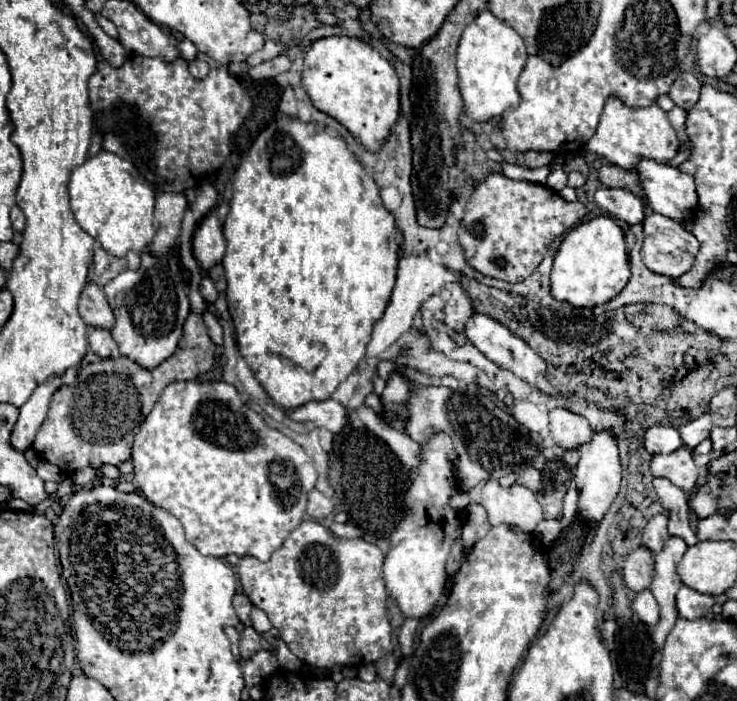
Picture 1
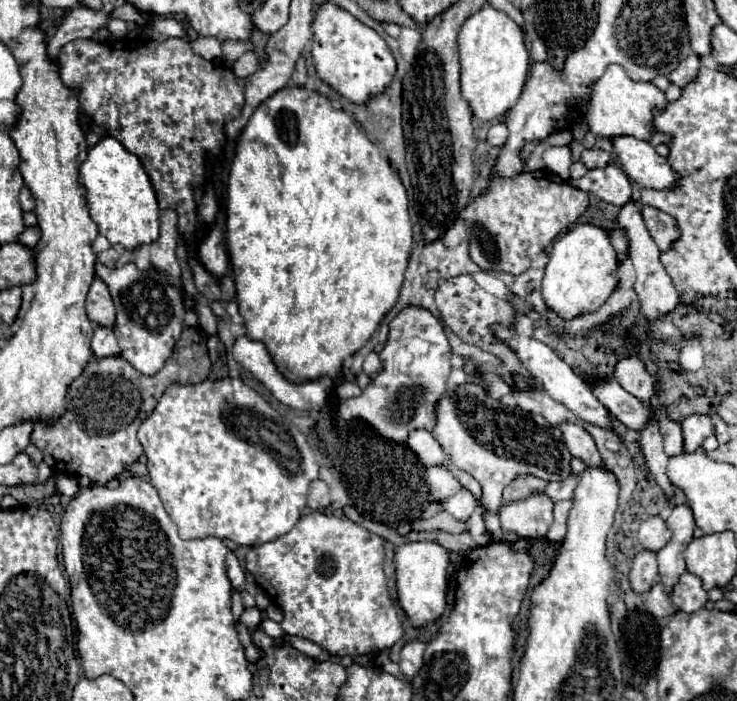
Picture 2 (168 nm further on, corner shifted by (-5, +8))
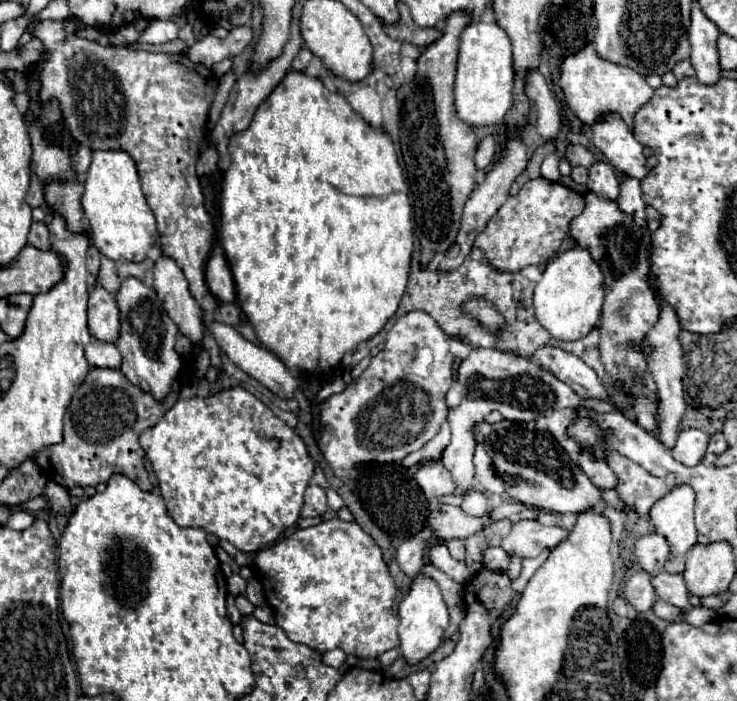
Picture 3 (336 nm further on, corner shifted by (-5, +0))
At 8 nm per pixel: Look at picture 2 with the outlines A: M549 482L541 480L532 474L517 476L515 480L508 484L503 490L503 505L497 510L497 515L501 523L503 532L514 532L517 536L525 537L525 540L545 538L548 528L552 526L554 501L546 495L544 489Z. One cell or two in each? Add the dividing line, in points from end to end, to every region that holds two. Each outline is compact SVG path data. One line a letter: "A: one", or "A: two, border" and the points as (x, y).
A: two, border (543, 491), (534, 491), (521, 499), (503, 502)

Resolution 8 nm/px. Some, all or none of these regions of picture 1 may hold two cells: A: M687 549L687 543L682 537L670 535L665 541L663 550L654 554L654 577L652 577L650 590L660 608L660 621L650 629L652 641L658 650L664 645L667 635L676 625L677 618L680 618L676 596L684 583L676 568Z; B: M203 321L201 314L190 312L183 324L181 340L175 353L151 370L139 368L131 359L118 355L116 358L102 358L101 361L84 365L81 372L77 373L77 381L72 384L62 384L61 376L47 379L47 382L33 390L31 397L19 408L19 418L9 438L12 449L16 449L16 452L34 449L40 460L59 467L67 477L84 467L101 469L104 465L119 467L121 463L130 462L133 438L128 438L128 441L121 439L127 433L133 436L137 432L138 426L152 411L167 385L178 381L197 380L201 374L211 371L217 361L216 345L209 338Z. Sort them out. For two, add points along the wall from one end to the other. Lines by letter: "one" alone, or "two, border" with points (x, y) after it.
A: one
B: two, border (61, 383), (52, 393), (44, 419), (38, 426), (31, 443), (32, 447)

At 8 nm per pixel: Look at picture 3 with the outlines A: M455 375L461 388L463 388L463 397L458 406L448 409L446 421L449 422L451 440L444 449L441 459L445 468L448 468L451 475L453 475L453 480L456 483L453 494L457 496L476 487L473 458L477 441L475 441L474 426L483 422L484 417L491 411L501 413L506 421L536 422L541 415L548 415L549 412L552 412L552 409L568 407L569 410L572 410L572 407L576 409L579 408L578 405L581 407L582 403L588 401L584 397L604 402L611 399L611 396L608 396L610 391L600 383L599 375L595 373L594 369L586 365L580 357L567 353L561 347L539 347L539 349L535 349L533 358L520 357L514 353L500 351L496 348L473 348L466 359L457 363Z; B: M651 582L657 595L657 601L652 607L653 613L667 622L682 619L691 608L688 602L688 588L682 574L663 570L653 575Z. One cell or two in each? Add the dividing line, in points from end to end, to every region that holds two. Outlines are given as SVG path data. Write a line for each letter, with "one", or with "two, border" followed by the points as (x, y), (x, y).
A: two, border (532, 358), (547, 368), (557, 378), (569, 384), (580, 395), (584, 396)
B: two, border (657, 598), (678, 607), (683, 614)

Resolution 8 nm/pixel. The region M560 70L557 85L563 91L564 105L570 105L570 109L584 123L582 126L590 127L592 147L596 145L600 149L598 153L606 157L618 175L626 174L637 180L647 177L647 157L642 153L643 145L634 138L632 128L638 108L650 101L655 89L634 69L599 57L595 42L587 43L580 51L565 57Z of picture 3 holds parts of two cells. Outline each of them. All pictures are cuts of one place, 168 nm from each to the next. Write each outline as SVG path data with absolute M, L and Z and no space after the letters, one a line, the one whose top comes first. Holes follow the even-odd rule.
M595 42L587 43L580 51L565 57L561 61L560 70L561 76L557 85L563 91L564 105L570 105L570 109L578 115L584 127L591 126L604 113L614 112L632 130L638 108L650 101L655 90L634 69L599 57Z
M604 113L589 127L592 130L592 147L596 145L600 149L598 153L606 157L618 175L626 174L637 180L647 177L649 169L645 167L647 157L642 153L643 145L636 141L620 115Z

